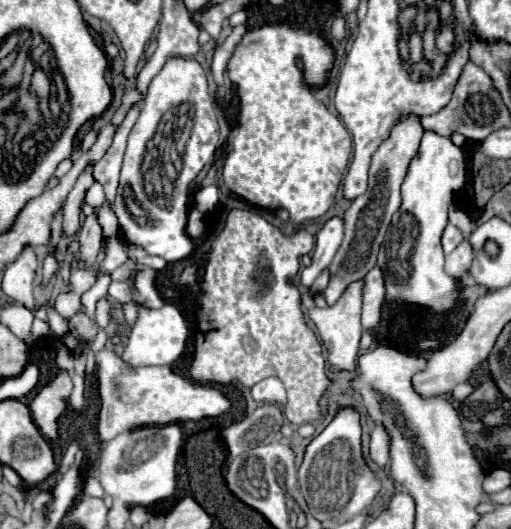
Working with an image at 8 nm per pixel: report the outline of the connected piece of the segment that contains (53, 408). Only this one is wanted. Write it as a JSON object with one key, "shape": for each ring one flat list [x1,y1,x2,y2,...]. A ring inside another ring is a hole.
{"shape":[[58,370,58,374,36,394,30,402,30,412,34,424,40,428,46,440,58,438,58,418,68,408,68,398,72,394,72,378,66,370]]}

